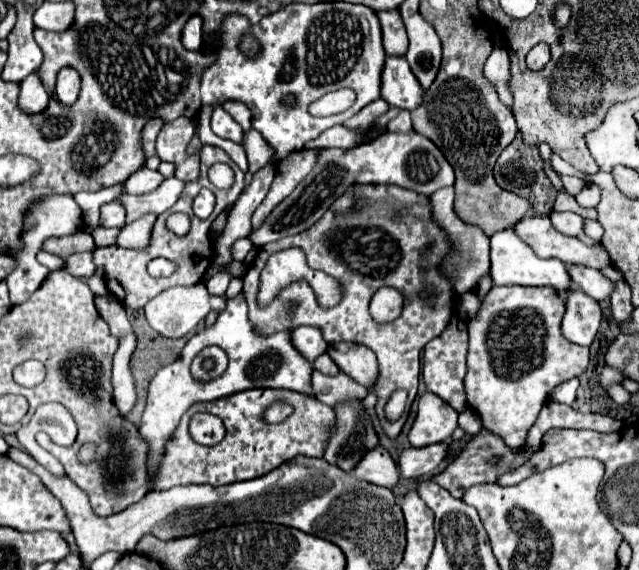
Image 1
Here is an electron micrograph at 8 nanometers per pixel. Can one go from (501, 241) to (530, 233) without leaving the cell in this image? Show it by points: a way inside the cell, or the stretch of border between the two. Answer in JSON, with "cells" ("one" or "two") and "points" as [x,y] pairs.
{"cells":"two","points":[[511,229],[532,248],[536,256],[543,259],[558,259],[566,265]]}

